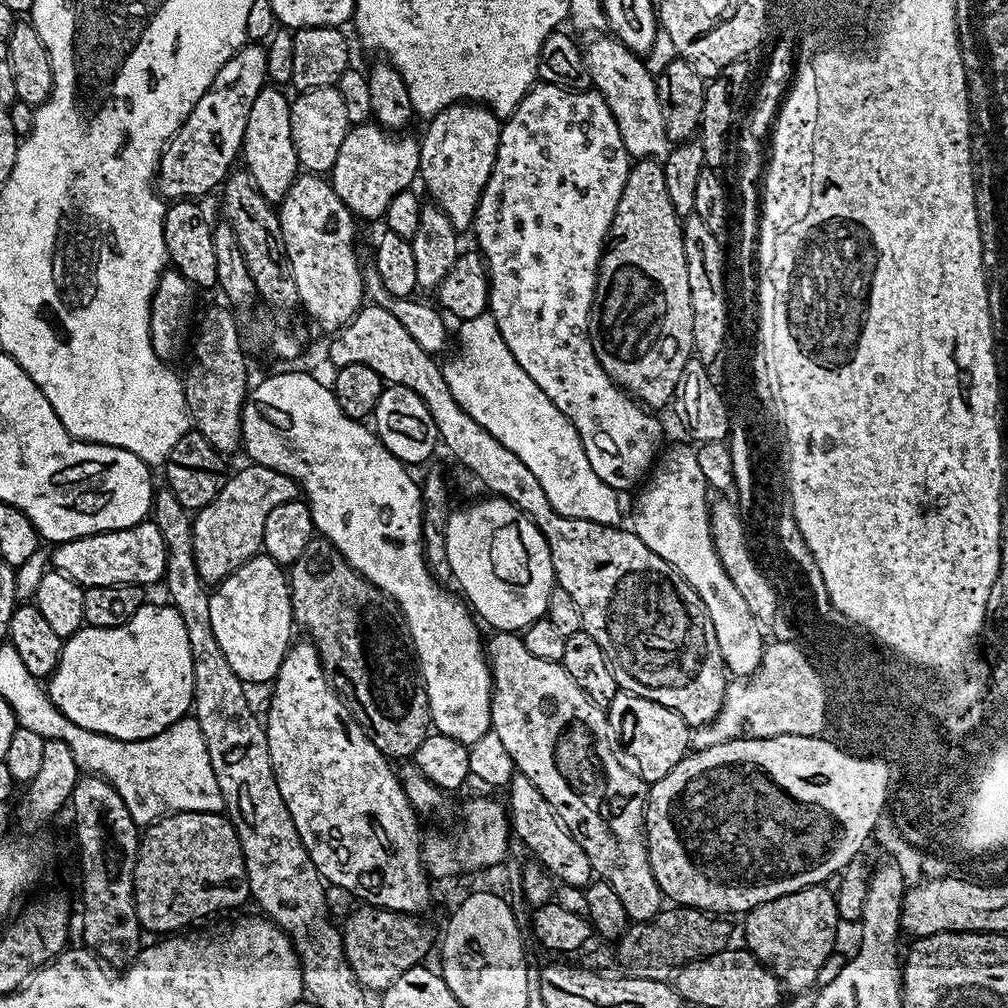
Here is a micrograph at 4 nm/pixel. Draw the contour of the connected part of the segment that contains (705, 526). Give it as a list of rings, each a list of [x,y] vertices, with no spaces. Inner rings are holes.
[[[688,444],[663,449],[662,459],[639,489],[640,497],[632,512],[630,528],[638,538],[642,538],[642,542],[646,542],[646,546],[650,546],[650,550],[654,550],[654,554],[658,554],[658,558],[667,562],[692,587],[694,594],[698,594],[714,626],[715,651],[720,651],[733,677],[747,678],[760,665],[766,638],[760,633],[761,621],[750,614],[750,606],[746,606],[742,594],[738,594],[738,586],[734,586],[730,574],[726,574],[718,558],[712,541],[710,487],[698,466],[697,449]]]

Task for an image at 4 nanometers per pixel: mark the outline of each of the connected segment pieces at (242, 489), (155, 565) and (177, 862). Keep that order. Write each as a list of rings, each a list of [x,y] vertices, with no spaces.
[[[245,463],[245,468],[233,471],[217,496],[195,513],[192,521],[192,550],[196,569],[205,585],[215,586],[225,580],[238,566],[261,551],[264,543],[266,514],[282,502],[301,495],[300,485],[286,474],[270,470],[261,464]]]
[[[141,522],[132,528],[99,532],[57,544],[51,549],[50,564],[83,589],[115,584],[159,585],[164,578],[166,550],[156,523]]]
[[[219,812],[174,813],[161,817],[143,829],[140,849],[134,866],[134,898],[136,913],[141,929],[160,934],[176,934],[187,924],[249,903],[246,862],[242,846],[238,842],[236,827],[228,821],[227,815]]]

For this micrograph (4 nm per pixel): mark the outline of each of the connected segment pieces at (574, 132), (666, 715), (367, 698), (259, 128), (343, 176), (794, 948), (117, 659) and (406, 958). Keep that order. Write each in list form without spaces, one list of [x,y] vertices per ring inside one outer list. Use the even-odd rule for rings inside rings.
[[[537,82],[532,89],[524,95],[522,102],[503,121],[500,129],[500,141],[494,158],[494,170],[486,182],[486,186],[480,195],[476,217],[470,229],[471,235],[476,235],[475,247],[481,256],[484,257],[488,269],[488,312],[497,323],[498,330],[502,332],[510,352],[514,354],[519,366],[529,374],[541,387],[546,397],[570,420],[574,429],[579,433],[580,440],[586,450],[586,456],[590,466],[598,478],[614,491],[623,492],[632,487],[635,489],[651,471],[659,452],[661,451],[662,426],[659,420],[654,417],[642,404],[638,403],[619,385],[612,382],[612,379],[602,370],[601,363],[593,352],[592,339],[588,334],[588,323],[590,322],[590,310],[596,293],[596,274],[600,271],[600,257],[606,251],[606,241],[612,230],[612,220],[616,217],[618,198],[622,198],[622,190],[626,186],[626,153],[622,146],[622,134],[618,134],[618,122],[614,122],[614,114],[610,114],[610,106],[601,98],[595,90],[569,90],[559,88],[553,84]]]
[[[617,691],[616,697],[607,706],[608,724],[612,728],[613,737],[618,745],[618,755],[645,784],[652,785],[658,778],[666,778],[674,766],[690,751],[690,726],[674,710],[662,706],[658,702],[650,702],[650,698],[630,696],[627,692]]]
[[[313,539],[290,566],[292,619],[297,629],[308,631],[307,639],[316,648],[324,673],[362,730],[389,761],[415,757],[418,746],[430,734],[432,715],[426,690],[418,675],[400,607],[378,586],[371,584],[346,563],[340,553],[323,539]]]
[[[265,86],[258,90],[254,106],[250,106],[250,118],[246,118],[246,134],[242,149],[242,168],[254,182],[254,186],[273,206],[286,198],[290,186],[301,171],[300,159],[294,150],[294,138],[290,130],[289,97],[284,97],[279,87]]]
[[[375,122],[353,124],[349,127],[346,138],[342,138],[342,146],[338,150],[338,158],[334,158],[334,166],[330,173],[330,183],[334,194],[352,212],[353,217],[364,220],[379,221],[386,214],[386,206],[394,199],[394,194],[409,191],[418,180],[420,171],[420,141],[414,135],[389,134]]]
[[[823,886],[803,888],[797,892],[786,894],[782,898],[774,898],[770,902],[762,902],[757,908],[743,917],[744,940],[748,951],[752,952],[780,980],[785,989],[792,994],[804,994],[808,987],[819,981],[822,966],[834,955],[832,948],[836,944],[836,924],[841,923],[836,909],[836,898]]]
[[[167,603],[145,604],[136,611],[134,618],[130,618],[122,626],[117,628],[89,628],[87,626],[80,629],[72,636],[63,641],[60,649],[60,659],[57,660],[55,668],[52,669],[52,675],[46,684],[46,691],[49,699],[52,700],[53,706],[70,720],[77,723],[78,726],[85,727],[86,730],[96,731],[98,734],[108,735],[110,738],[122,740],[142,740],[149,739],[160,731],[166,730],[172,723],[178,722],[184,716],[189,715],[194,701],[194,664],[190,658],[190,640],[186,638],[186,628],[182,623],[182,616],[178,610],[169,606]]]
[[[360,906],[357,912],[348,916],[348,921],[342,924],[342,935],[344,937],[344,951],[350,962],[350,966],[356,975],[356,981],[361,988],[371,990],[376,994],[383,993],[398,978],[398,974],[406,974],[406,970],[423,965],[432,948],[432,932],[415,915],[407,912],[391,912],[385,908],[373,908],[371,906]]]

